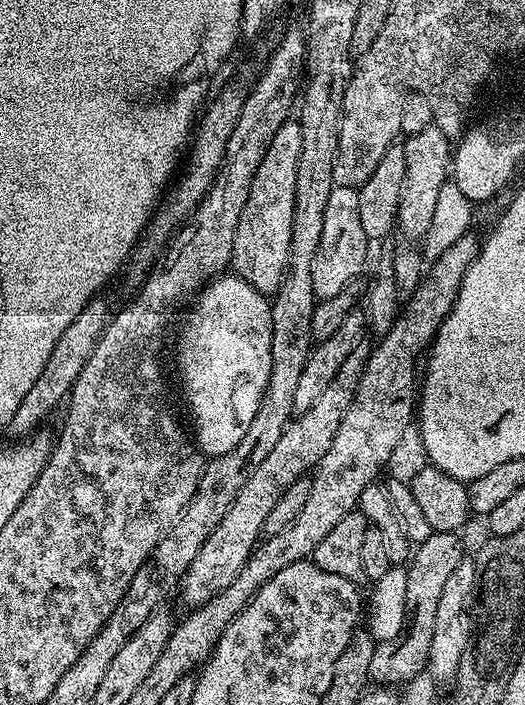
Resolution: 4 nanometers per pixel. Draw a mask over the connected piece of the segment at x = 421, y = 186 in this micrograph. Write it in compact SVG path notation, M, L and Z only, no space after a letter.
M435 126L407 137L403 141L406 154L406 178L402 186L402 198L398 206L398 232L410 239L419 241L430 228L438 194L444 182L449 179L450 165L454 155L453 145L446 134Z

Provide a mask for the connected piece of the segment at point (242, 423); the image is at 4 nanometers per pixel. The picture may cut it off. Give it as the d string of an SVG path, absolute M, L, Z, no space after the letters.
M221 274L208 281L200 289L191 305L188 325L180 336L180 349L176 352L176 364L180 367L180 380L184 383L184 396L192 411L192 424L196 427L194 440L205 457L226 454L238 446L242 434L254 422L262 394L270 380L270 340L272 338L272 305L265 293L254 290L235 274Z

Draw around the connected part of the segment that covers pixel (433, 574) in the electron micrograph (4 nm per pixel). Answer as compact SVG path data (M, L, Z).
M433 532L432 536L426 538L421 544L415 545L406 567L406 610L408 621L404 629L396 638L381 640L374 650L374 658L370 661L370 677L380 686L403 686L409 680L413 680L419 672L428 667L428 655L430 654L430 642L434 634L434 617L438 614L438 602L442 599L442 586L446 586L446 578L458 566L460 560L465 559L464 544L461 537L454 532Z

